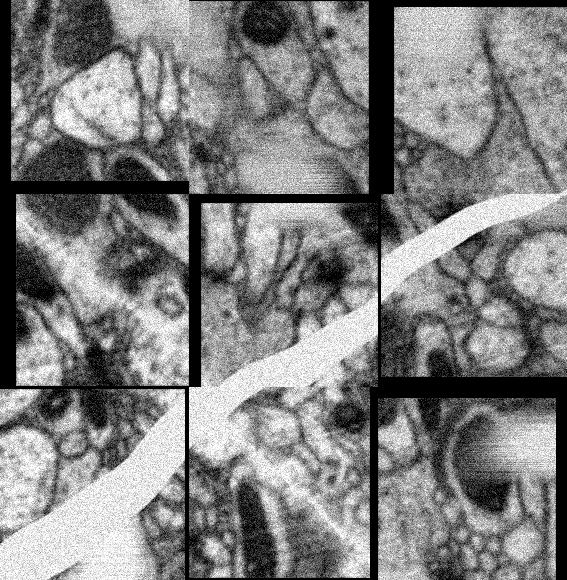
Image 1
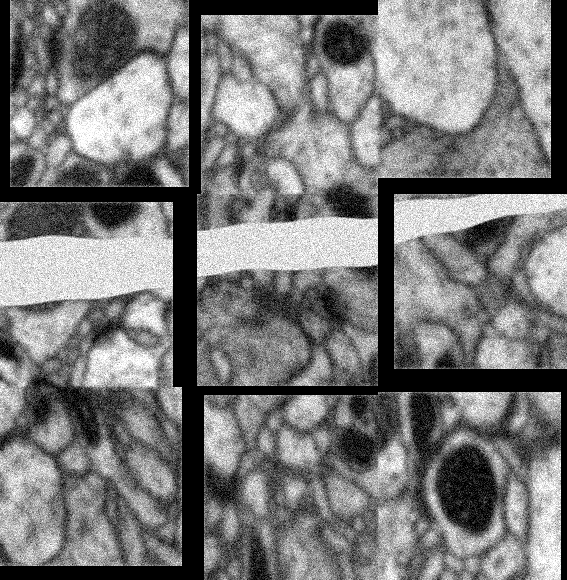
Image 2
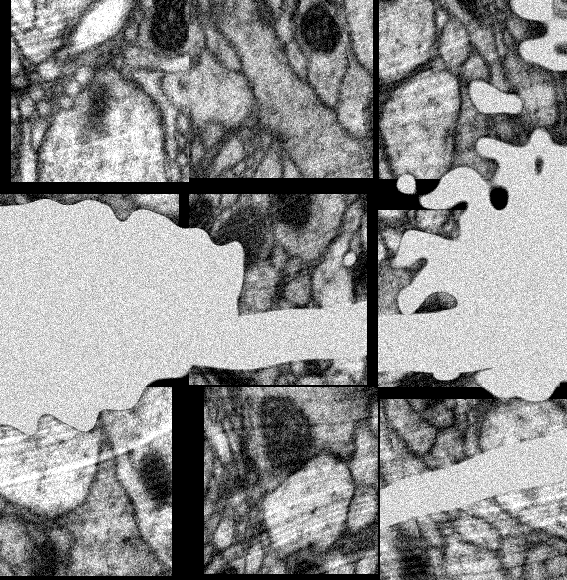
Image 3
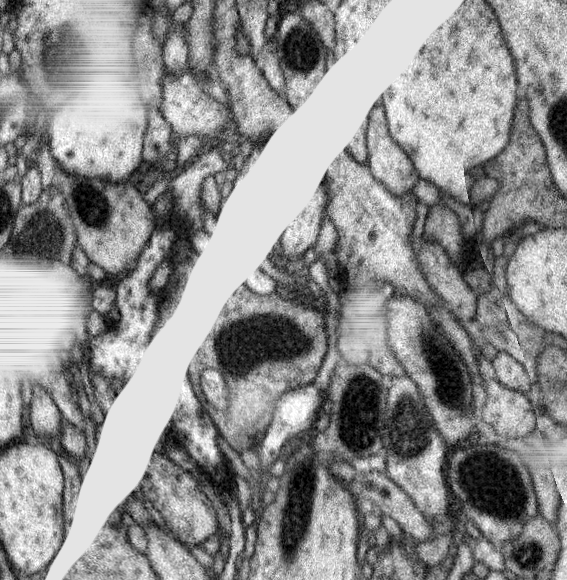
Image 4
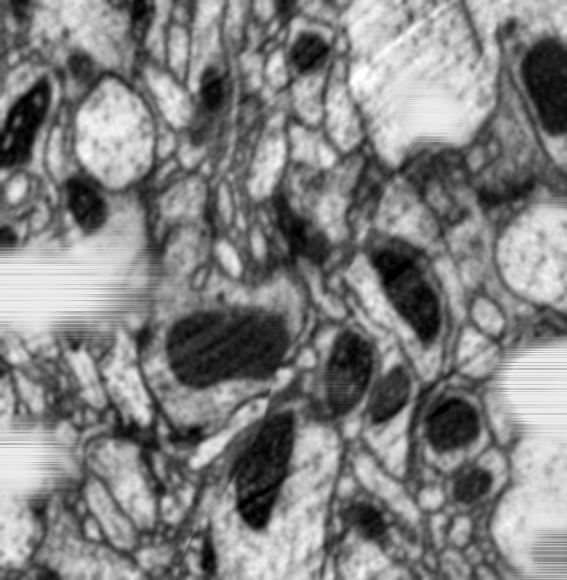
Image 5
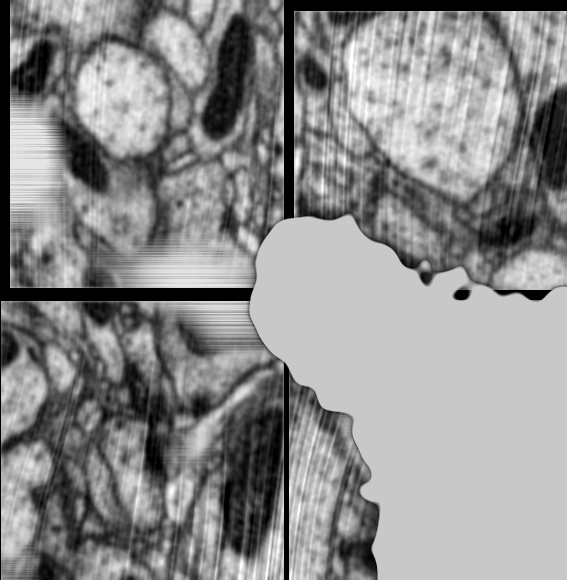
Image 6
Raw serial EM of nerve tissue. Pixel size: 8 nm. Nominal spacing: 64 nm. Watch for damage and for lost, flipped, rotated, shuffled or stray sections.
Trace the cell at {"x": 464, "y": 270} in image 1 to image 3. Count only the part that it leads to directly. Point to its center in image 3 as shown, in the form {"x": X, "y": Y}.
{"x": 420, "y": 437}

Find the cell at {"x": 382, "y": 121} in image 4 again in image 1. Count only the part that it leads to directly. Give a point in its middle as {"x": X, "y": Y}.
{"x": 343, "y": 123}

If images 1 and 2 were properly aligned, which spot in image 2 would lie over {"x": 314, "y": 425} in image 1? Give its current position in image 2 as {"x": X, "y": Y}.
{"x": 327, "y": 451}

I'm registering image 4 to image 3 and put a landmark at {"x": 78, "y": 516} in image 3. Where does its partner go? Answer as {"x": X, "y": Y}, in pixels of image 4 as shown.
{"x": 495, "y": 163}

